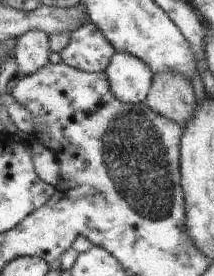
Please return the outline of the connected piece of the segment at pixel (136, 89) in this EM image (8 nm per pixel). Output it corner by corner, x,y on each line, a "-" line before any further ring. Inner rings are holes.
116,52
103,72
111,95
120,102
137,105
145,101
153,74
138,59

